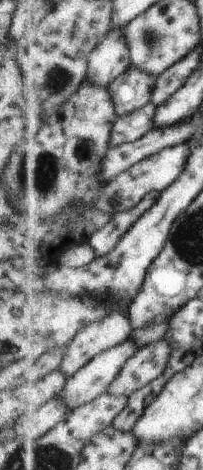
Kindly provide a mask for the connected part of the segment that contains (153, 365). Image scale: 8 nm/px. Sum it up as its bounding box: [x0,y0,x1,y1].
[109,339,173,398]

